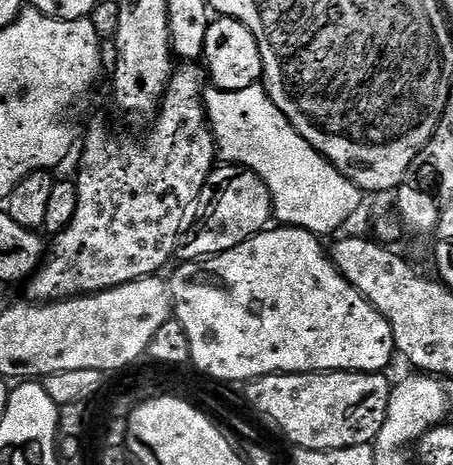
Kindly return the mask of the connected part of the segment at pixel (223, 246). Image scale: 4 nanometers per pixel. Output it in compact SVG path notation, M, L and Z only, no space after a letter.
M249 175L241 176L245 177L231 178L214 193L209 187L202 191L195 209L197 222L193 225L193 234L189 238L186 236L177 246L175 257L178 262L196 263L207 257L217 257L249 241L256 233L265 232L271 221L273 204L260 181Z

